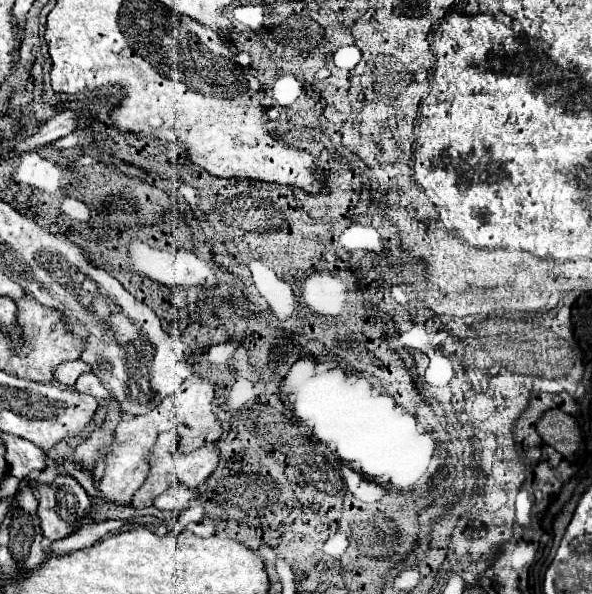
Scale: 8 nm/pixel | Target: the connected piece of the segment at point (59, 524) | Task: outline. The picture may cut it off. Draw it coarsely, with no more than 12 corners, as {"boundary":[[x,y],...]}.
{"boundary":[[72,476],[38,486],[48,540],[76,532],[92,502]]}

